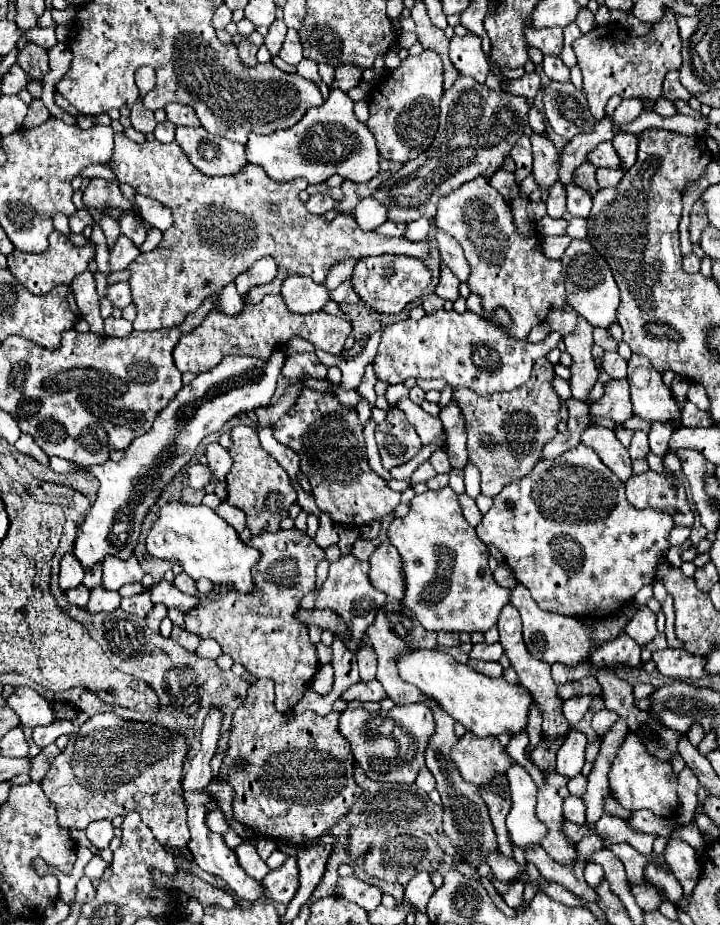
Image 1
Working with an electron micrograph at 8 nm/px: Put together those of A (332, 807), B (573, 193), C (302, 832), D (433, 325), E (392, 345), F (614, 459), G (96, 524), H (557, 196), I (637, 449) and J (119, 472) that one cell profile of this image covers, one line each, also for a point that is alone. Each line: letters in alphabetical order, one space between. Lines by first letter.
A C
B
D E
F
G J
H
I

